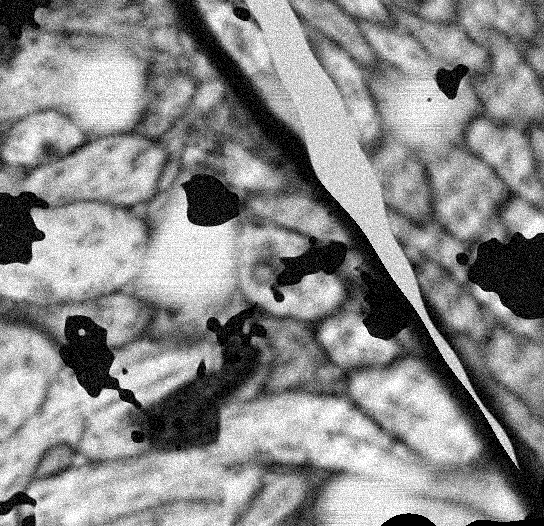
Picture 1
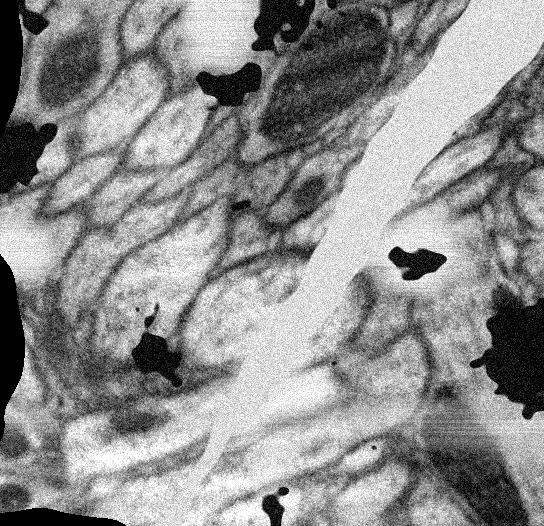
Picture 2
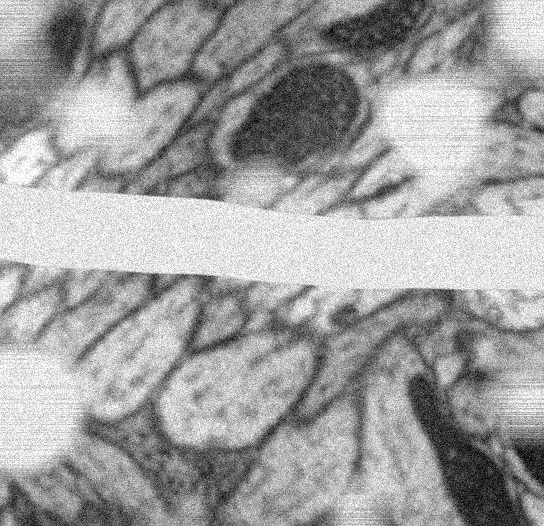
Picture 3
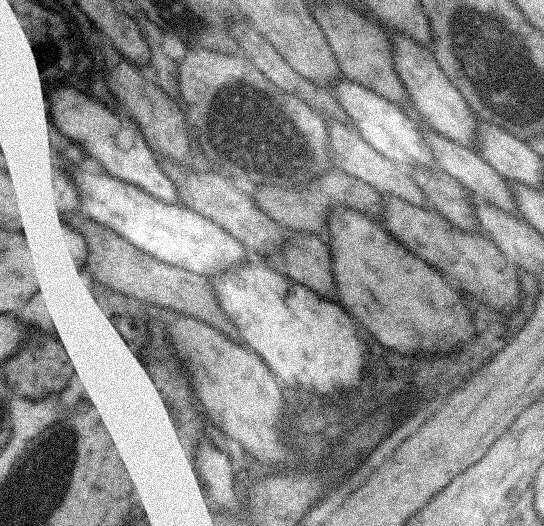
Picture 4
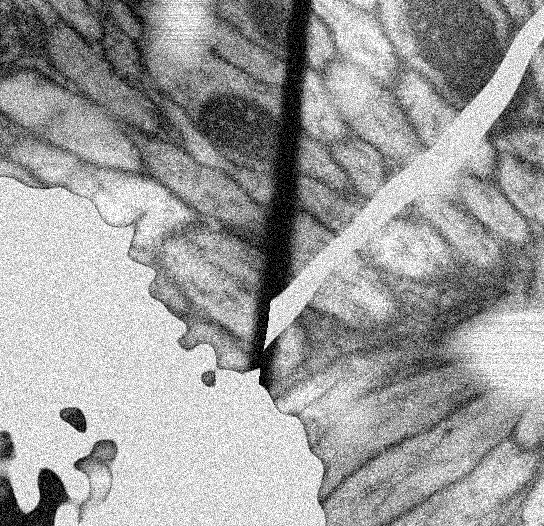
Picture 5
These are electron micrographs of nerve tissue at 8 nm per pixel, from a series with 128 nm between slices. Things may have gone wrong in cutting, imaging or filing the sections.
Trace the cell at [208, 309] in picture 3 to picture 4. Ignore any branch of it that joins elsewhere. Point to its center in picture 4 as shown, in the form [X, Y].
[305, 260]

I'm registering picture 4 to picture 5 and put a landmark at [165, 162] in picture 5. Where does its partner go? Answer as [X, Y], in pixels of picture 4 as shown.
[168, 168]

